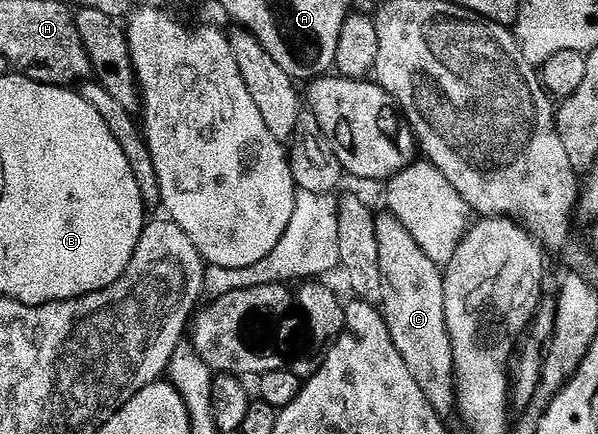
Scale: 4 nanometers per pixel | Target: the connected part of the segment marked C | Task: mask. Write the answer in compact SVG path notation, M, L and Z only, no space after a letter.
M394 216L377 217L376 238L380 242L380 270L386 280L388 300L394 303L394 308L384 312L394 345L439 416L449 417L449 412L456 408L456 381L452 338L444 312L443 269L424 254L416 238Z

